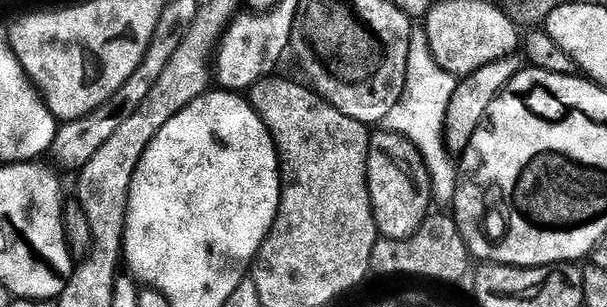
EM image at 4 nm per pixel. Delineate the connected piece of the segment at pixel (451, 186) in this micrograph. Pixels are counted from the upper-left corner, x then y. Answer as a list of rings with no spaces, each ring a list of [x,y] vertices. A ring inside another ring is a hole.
[[[413,28],[403,92],[399,94],[394,109],[387,115],[385,124],[387,130],[406,137],[422,153],[432,175],[433,196],[439,204],[451,204],[457,196],[460,184],[459,168],[446,149],[448,115],[458,83],[457,76],[443,70],[435,61],[425,28]],[[434,123],[438,123],[438,131],[434,129]]]

